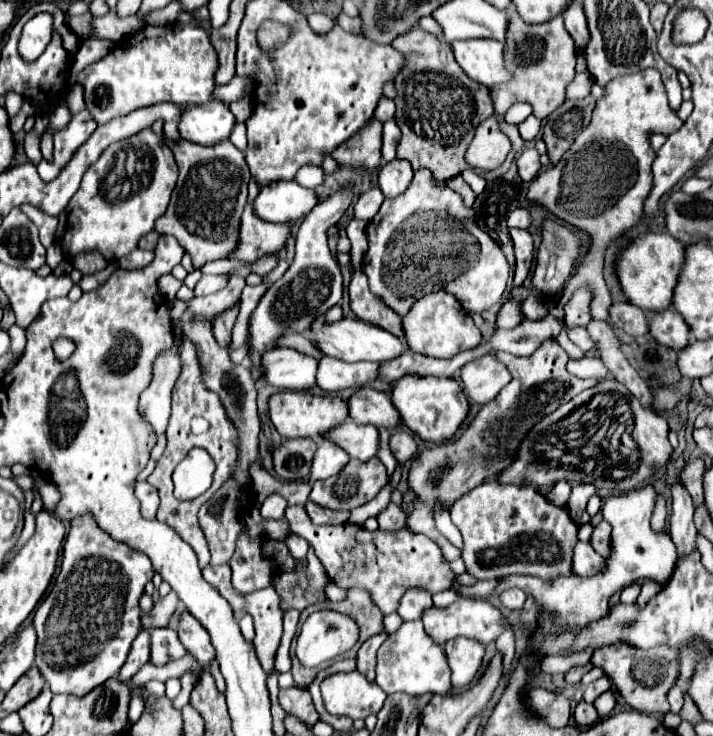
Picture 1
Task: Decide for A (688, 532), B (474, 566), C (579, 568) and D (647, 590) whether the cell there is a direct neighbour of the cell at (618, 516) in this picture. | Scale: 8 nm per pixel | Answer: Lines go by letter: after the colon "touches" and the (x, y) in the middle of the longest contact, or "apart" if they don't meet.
A: touches (673, 544)
B: touches (539, 576)
C: touches (590, 575)
D: touches (649, 579)

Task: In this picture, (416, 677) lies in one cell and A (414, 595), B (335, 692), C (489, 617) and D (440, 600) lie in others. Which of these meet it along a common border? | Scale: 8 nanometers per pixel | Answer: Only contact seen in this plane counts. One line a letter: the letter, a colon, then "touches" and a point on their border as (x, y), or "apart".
A: touches (412, 619)
B: touches (380, 687)
C: touches (428, 634)
D: apart

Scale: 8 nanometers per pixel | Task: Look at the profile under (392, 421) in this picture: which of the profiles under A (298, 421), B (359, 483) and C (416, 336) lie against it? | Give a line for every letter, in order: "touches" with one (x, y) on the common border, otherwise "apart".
A: touches (346, 408)
B: apart
C: apart

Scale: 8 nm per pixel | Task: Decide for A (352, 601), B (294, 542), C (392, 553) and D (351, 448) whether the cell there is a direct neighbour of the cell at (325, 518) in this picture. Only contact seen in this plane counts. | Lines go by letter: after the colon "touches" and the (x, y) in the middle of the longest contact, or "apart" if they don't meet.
A: apart
B: apart
C: touches (321, 524)
D: apart

